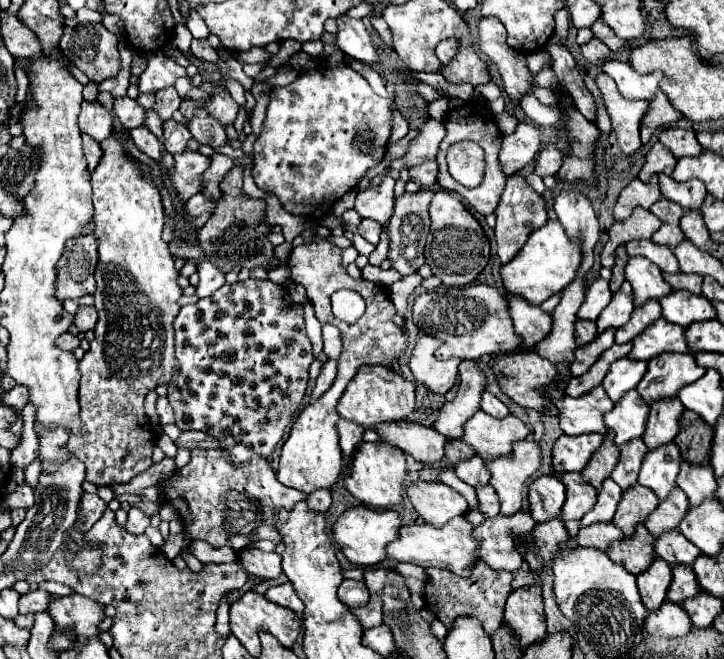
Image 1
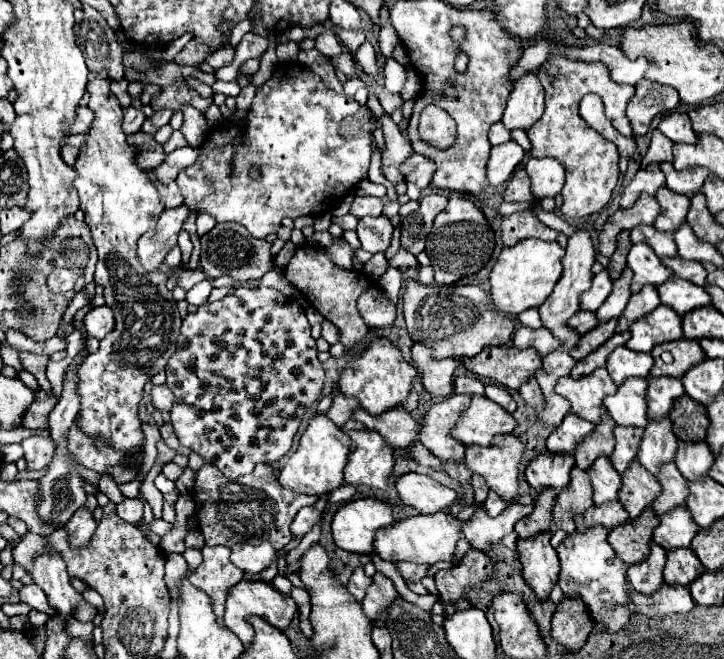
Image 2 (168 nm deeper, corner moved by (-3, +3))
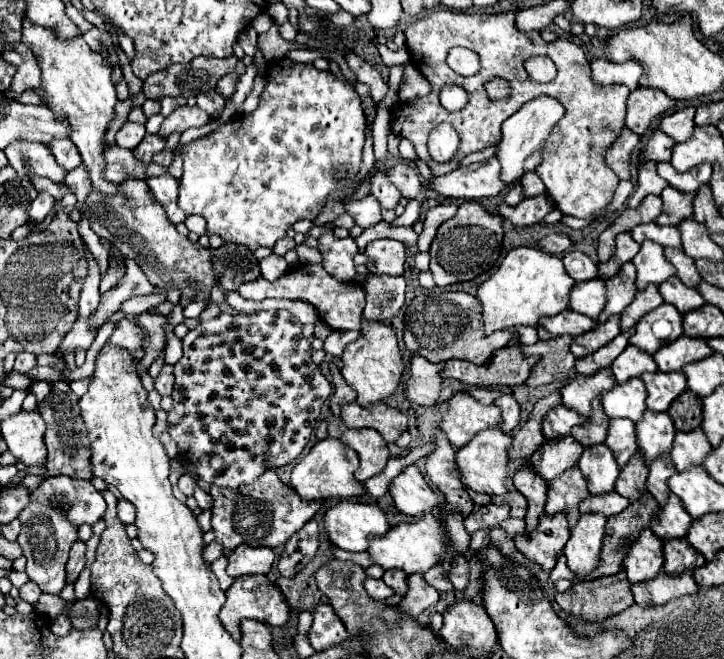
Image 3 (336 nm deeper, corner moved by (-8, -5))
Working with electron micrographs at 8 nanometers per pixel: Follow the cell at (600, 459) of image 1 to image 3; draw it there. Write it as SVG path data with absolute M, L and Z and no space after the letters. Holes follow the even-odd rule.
M601 398L595 400L593 410L591 410L591 420L579 428L571 430L571 436L583 446L583 448L591 448L595 444L603 444L607 438L607 426L609 426L609 418L603 412L601 406Z

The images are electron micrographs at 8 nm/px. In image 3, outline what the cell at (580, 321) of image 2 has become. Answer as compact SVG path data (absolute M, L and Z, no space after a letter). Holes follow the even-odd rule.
M563 310L557 316L551 316L547 320L543 320L543 324L537 324L537 332L539 332L539 340L551 340L563 334L569 336L581 336L589 330L593 330L597 326L595 320L575 312L575 310Z

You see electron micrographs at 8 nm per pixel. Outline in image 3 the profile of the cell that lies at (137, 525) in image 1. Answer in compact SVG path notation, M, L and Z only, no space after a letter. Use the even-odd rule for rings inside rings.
M119 500L117 516L123 524L133 524L135 522L135 506L129 500Z

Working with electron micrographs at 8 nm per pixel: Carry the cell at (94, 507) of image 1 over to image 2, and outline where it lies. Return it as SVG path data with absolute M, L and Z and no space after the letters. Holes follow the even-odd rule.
M78 508L64 528L68 532L68 544L72 548L84 548L96 532L96 522L90 512L86 512L84 508Z

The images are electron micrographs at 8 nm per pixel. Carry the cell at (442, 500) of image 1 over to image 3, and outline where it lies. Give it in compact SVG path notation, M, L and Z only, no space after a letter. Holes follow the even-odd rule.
M415 466L405 468L389 484L389 492L395 506L407 516L421 516L437 506L435 490L425 482L423 474Z

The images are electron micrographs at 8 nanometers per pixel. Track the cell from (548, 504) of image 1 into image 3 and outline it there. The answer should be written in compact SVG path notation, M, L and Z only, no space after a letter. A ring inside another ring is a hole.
M567 436L567 440L559 440L559 444L551 444L547 440L543 448L539 448L539 452L531 456L529 464L533 472L539 474L545 482L553 482L555 478L571 470L579 462L581 454L583 454L583 446L575 444L575 440Z

